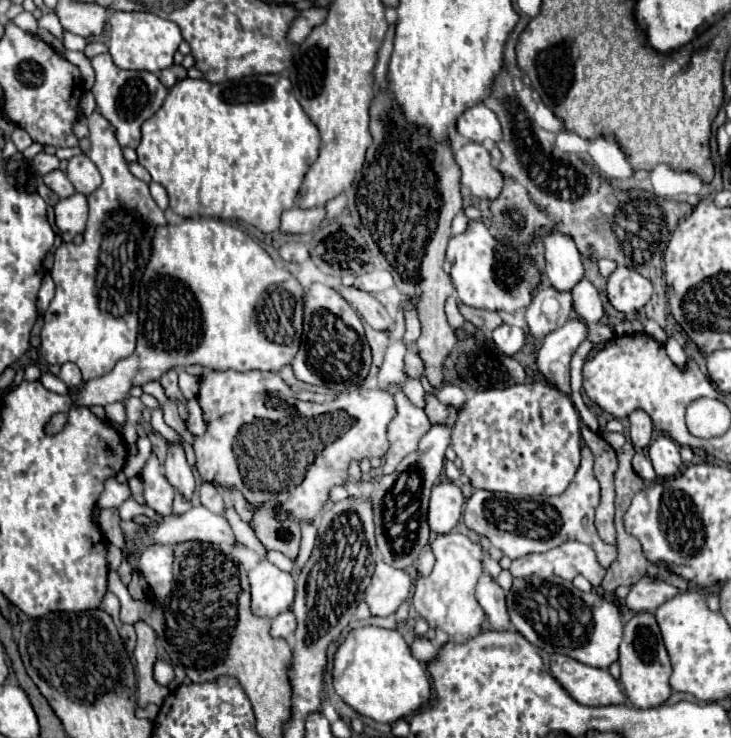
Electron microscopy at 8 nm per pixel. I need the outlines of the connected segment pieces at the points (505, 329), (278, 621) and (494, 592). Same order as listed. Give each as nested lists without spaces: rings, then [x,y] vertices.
[[[501,324],[493,330],[493,342],[497,344],[497,348],[501,348],[505,354],[513,356],[521,350],[521,346],[525,344],[525,332],[521,328],[515,326],[507,326]]]
[[[275,618],[271,634],[277,638],[289,638],[295,632],[295,626],[297,626],[295,618]]]
[[[483,574],[477,584],[477,600],[479,600],[481,608],[485,610],[493,630],[501,632],[501,630],[511,628],[509,612],[507,612],[507,604],[505,604],[505,592],[489,574]]]

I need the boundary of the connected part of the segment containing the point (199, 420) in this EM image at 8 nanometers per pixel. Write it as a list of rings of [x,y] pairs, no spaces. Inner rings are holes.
[[[189,400],[187,410],[189,410],[189,430],[191,430],[195,436],[203,434],[203,432],[207,430],[207,420],[203,418],[203,410],[201,410],[199,402],[197,402],[197,400]]]

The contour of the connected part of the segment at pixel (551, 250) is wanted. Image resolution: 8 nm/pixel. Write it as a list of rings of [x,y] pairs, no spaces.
[[[549,232],[543,236],[545,246],[545,276],[557,292],[571,292],[577,282],[583,278],[581,254],[577,252],[573,240],[569,236],[561,236],[559,232]]]

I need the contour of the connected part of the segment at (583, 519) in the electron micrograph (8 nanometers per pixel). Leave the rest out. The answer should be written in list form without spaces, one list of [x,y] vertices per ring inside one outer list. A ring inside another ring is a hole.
[[[589,448],[581,450],[581,466],[567,486],[567,490],[559,496],[505,496],[505,492],[485,492],[475,490],[473,496],[465,504],[465,524],[467,528],[483,534],[491,540],[495,548],[499,548],[511,560],[531,554],[531,552],[547,552],[551,548],[561,546],[567,540],[577,540],[589,544],[597,552],[597,560],[603,568],[617,558],[617,548],[613,544],[605,544],[593,526],[595,508],[599,504],[599,484],[593,476],[593,454]]]

